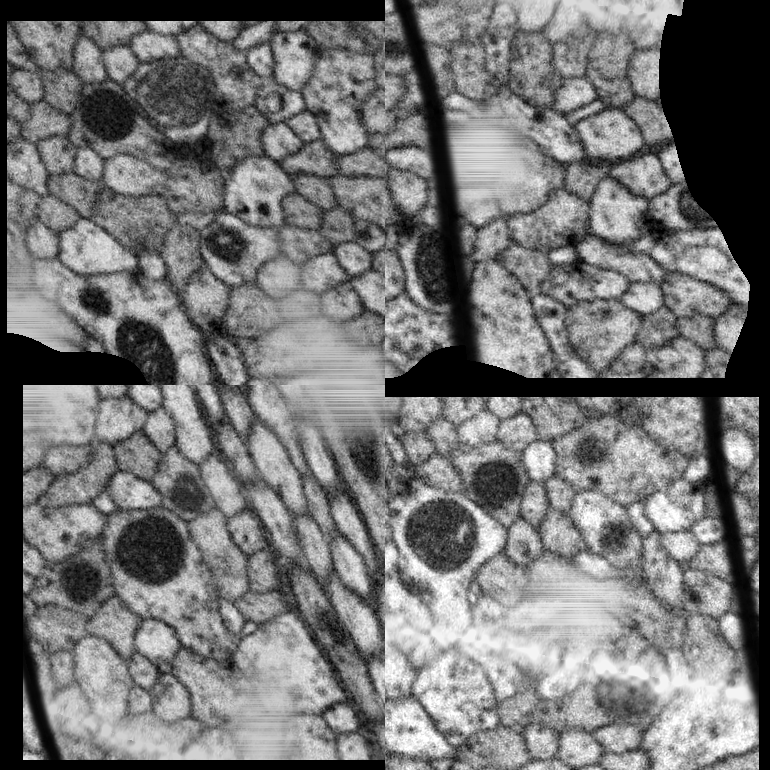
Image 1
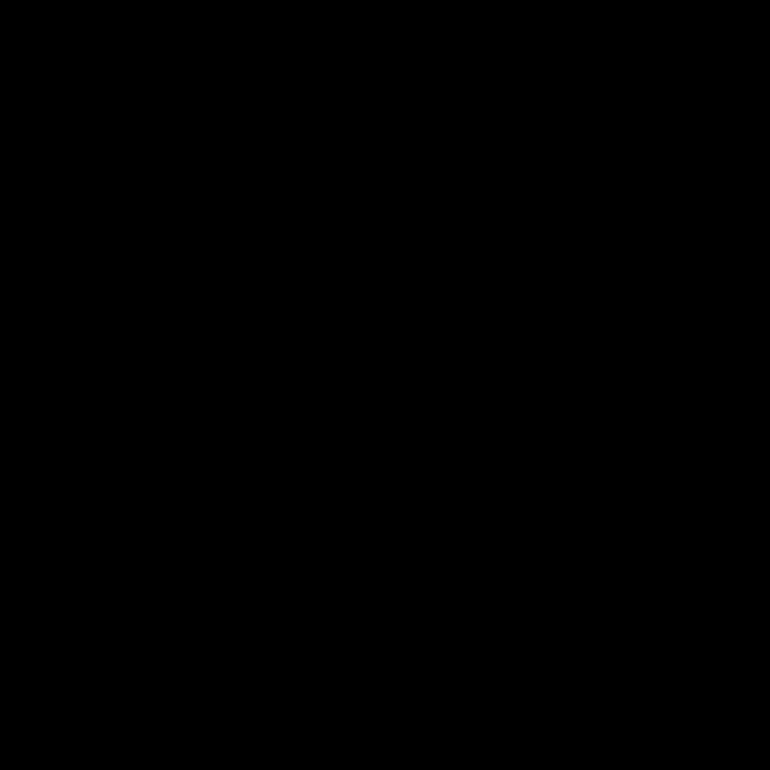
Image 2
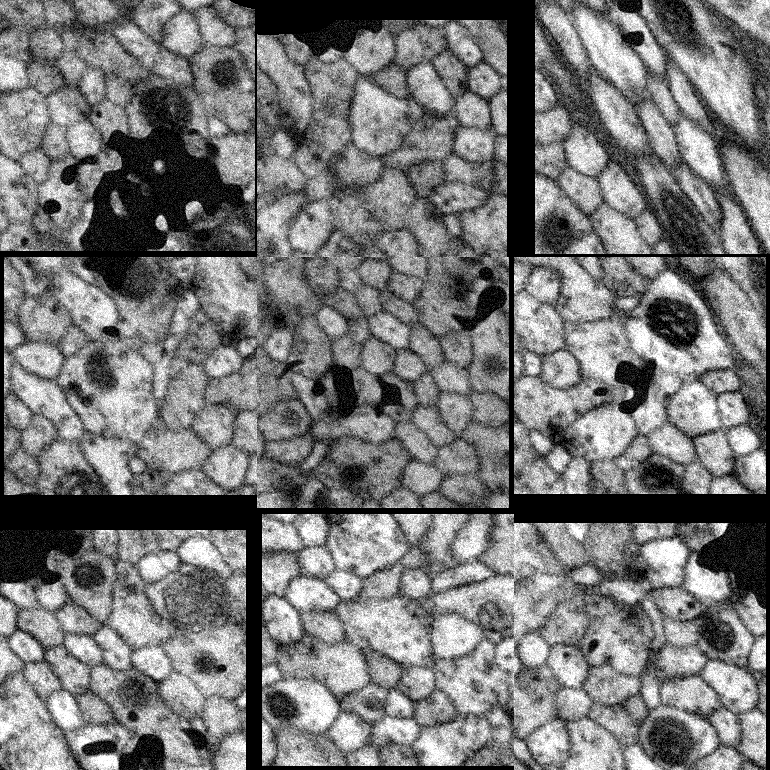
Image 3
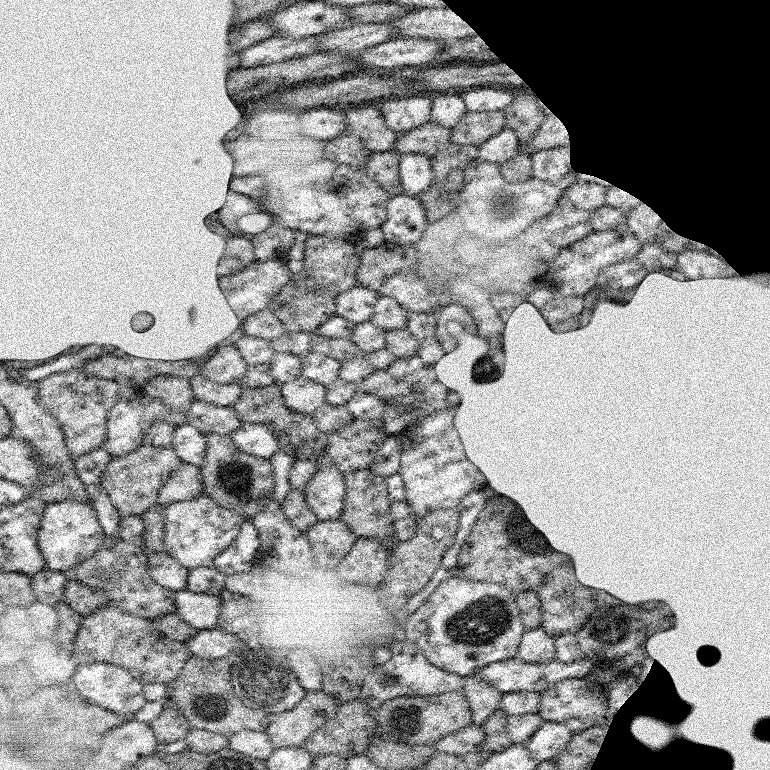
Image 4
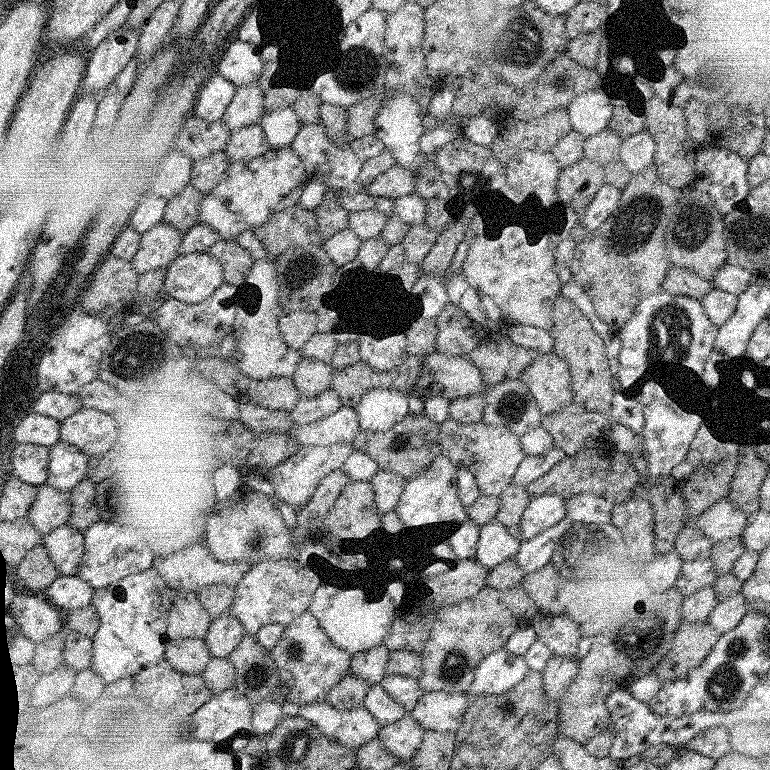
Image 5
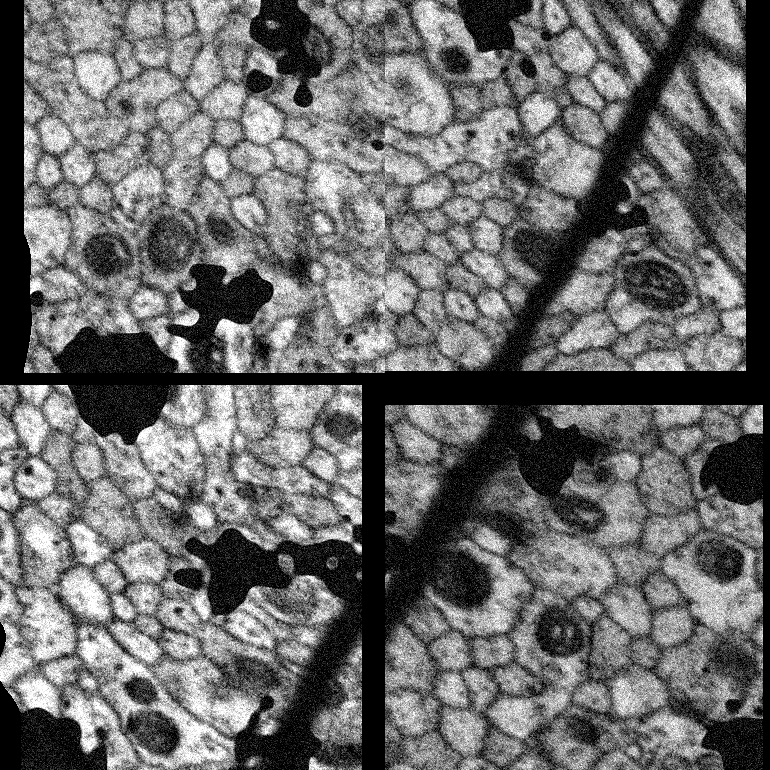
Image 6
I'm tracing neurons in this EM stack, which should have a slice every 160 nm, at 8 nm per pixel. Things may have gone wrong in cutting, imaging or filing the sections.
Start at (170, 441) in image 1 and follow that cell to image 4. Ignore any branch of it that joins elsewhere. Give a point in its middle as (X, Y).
(366, 124)

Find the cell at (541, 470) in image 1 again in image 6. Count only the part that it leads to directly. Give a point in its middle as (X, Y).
(261, 123)

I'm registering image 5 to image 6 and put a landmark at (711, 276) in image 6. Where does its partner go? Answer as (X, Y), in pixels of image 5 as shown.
(80, 355)

